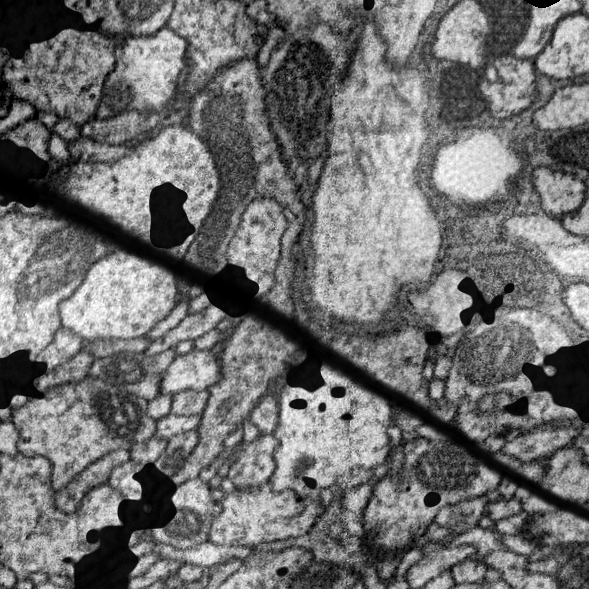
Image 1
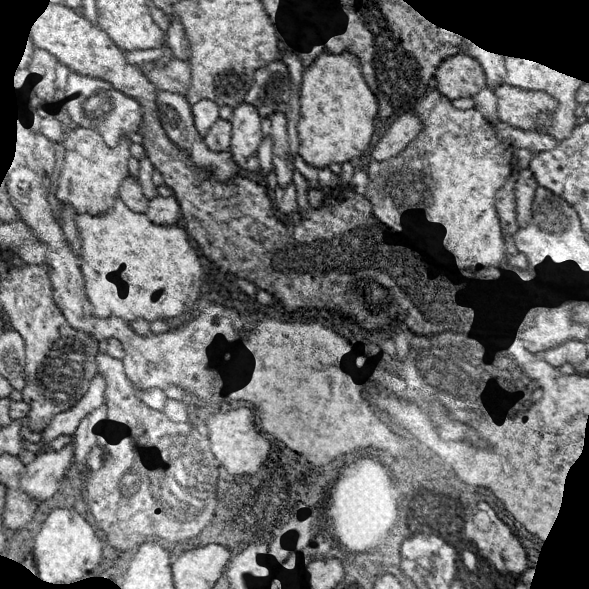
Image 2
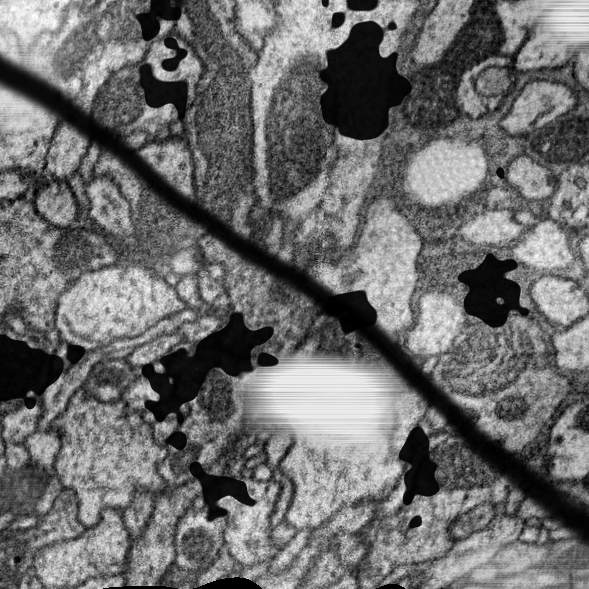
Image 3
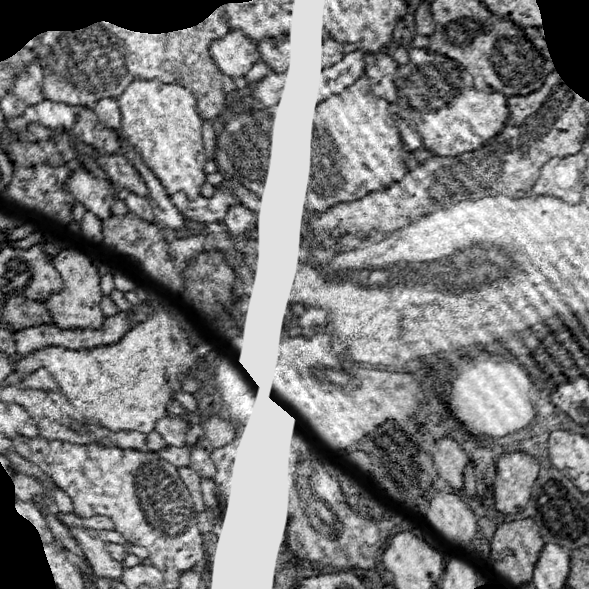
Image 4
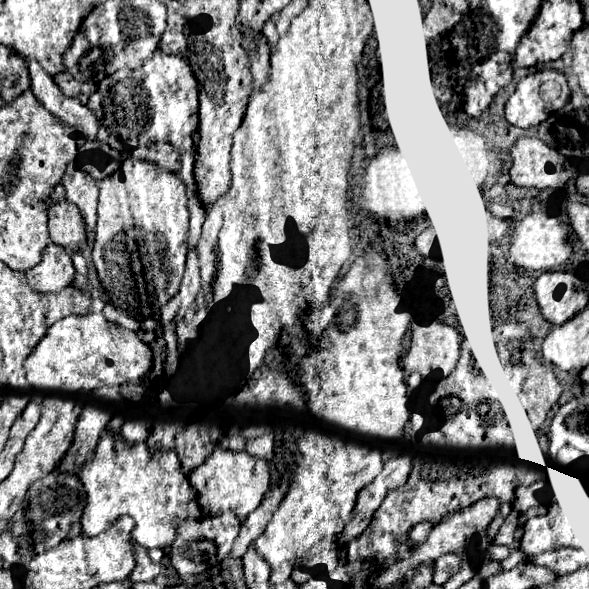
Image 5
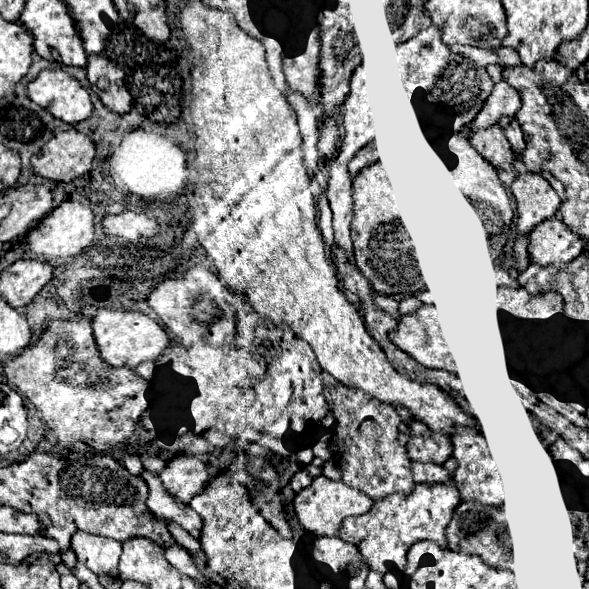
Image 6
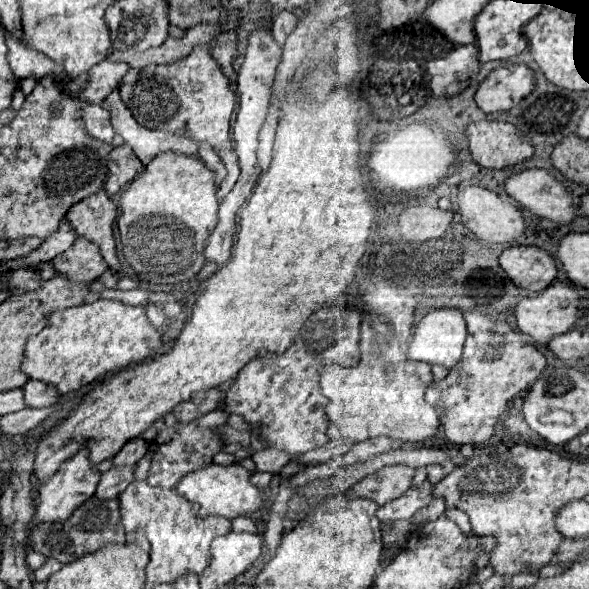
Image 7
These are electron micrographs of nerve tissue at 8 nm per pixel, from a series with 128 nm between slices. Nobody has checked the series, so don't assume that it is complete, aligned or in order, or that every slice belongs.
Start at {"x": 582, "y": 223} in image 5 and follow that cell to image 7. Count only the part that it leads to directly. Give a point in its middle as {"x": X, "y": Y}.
{"x": 537, "y": 190}

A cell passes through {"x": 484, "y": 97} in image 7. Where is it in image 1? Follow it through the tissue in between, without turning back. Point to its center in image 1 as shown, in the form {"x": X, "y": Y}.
{"x": 572, "y": 105}

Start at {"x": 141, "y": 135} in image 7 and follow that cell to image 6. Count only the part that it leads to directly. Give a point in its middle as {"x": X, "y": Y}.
{"x": 504, "y": 101}

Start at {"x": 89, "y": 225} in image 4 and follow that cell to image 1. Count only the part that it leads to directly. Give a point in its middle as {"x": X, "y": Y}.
{"x": 185, "y": 403}

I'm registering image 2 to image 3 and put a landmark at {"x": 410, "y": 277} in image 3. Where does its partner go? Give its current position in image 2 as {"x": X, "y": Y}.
{"x": 285, "y": 431}

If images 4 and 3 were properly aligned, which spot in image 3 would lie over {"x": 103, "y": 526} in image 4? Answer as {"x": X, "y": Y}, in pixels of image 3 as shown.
{"x": 478, "y": 528}

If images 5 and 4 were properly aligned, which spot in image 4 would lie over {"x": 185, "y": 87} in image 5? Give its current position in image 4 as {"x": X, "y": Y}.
{"x": 478, "y": 137}

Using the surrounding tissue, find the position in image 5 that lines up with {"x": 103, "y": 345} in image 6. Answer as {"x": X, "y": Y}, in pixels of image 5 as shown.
{"x": 448, "y": 362}

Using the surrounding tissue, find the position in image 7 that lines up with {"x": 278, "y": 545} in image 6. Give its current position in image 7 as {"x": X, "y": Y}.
{"x": 288, "y": 538}

